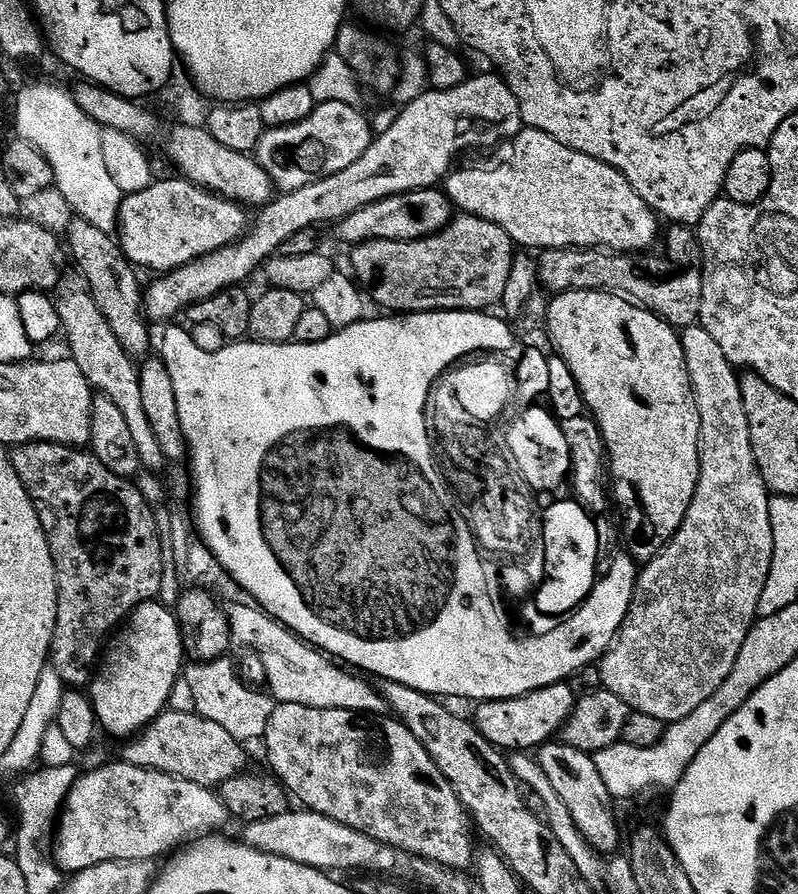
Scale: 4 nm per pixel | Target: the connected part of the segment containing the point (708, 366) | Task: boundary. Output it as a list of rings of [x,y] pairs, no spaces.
[[[693,326],[683,329],[680,341],[686,354],[692,386],[696,390],[696,405],[700,411],[700,477],[698,478],[698,486],[694,490],[690,510],[686,510],[686,518],[674,534],[672,541],[653,560],[647,561],[639,569],[636,589],[632,595],[630,610],[626,614],[624,624],[620,627],[620,632],[616,635],[615,640],[612,641],[612,647],[598,661],[603,691],[618,694],[618,698],[622,698],[622,702],[626,702],[629,710],[650,714],[651,717],[664,721],[665,725],[686,718],[686,714],[694,714],[694,710],[698,710],[698,706],[702,706],[702,702],[706,702],[706,698],[710,698],[710,694],[714,694],[714,690],[718,690],[718,686],[722,686],[722,682],[726,682],[726,678],[730,676],[730,670],[734,670],[734,662],[738,662],[738,653],[742,650],[742,642],[746,642],[746,634],[750,634],[752,625],[758,619],[756,615],[758,598],[762,598],[762,586],[766,586],[766,578],[770,578],[770,566],[774,558],[774,530],[770,526],[770,506],[768,505],[770,493],[754,458],[750,422],[746,418],[746,406],[742,402],[741,377],[738,375],[737,369],[726,358],[726,354],[722,354],[722,346],[718,346],[718,342],[714,342],[714,338],[710,338],[710,334],[706,334],[704,328]]]

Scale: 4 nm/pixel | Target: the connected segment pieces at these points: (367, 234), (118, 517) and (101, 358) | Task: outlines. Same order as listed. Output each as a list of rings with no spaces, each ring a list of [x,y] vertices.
[[[439,187],[423,188],[394,194],[370,206],[362,206],[362,210],[354,210],[354,214],[346,214],[346,218],[338,221],[334,231],[337,238],[348,244],[347,246],[365,244],[371,240],[414,242],[440,232],[447,224],[452,223],[453,219],[454,205],[447,192]]]
[[[43,442],[22,444],[12,452],[12,465],[18,478],[22,478],[24,488],[30,494],[30,498],[38,510],[38,518],[42,522],[50,546],[50,554],[54,558],[56,585],[58,586],[58,622],[54,626],[50,666],[56,671],[58,678],[62,678],[65,686],[72,690],[80,690],[92,683],[93,675],[98,668],[98,661],[102,656],[102,649],[109,637],[128,620],[131,613],[140,604],[155,601],[159,597],[162,583],[162,544],[159,541],[158,526],[155,525],[154,514],[143,491],[139,487],[136,489],[132,485],[135,483],[129,477],[119,476],[106,470],[106,466],[102,466],[100,459],[84,448],[72,448],[69,444],[45,444]]]
[[[87,287],[64,288],[60,296],[55,297],[58,318],[63,339],[68,339],[70,358],[86,374],[93,389],[99,395],[110,398],[122,410],[122,418],[130,425],[130,434],[134,434],[134,444],[138,449],[141,469],[163,473],[169,465],[162,454],[162,446],[158,446],[158,438],[154,438],[154,426],[150,426],[150,418],[146,418],[146,410],[142,407],[142,382],[137,361],[126,350],[122,350],[122,342],[114,338],[114,330],[110,330],[110,322],[98,310],[94,298]]]

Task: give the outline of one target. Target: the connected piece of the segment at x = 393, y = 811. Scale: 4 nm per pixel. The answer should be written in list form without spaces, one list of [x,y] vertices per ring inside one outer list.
[[[277,703],[270,714],[262,745],[268,751],[271,775],[275,776],[293,797],[301,800],[309,812],[317,812],[350,826],[386,846],[421,856],[444,868],[468,870],[473,867],[478,845],[472,841],[474,823],[454,786],[438,770],[434,758],[414,738],[406,725],[395,718],[375,724],[375,719],[350,710],[315,708],[301,704]]]

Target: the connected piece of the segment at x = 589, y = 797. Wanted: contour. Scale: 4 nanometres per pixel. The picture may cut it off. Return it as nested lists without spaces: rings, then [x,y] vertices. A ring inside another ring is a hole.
[[[556,740],[540,746],[536,754],[542,770],[546,771],[550,779],[550,786],[558,794],[562,802],[570,809],[574,817],[574,824],[579,832],[592,846],[605,854],[615,853],[620,842],[620,828],[616,818],[615,797],[606,789],[606,782],[593,762],[591,753],[582,752],[568,744]]]

